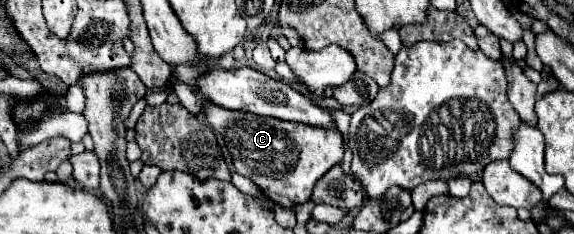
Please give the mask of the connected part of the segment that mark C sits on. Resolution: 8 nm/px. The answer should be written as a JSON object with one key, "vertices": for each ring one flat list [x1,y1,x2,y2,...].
{"vertices":[[205,103,205,113,211,127,223,135,233,157,235,171,249,177,269,201,281,207,293,209,307,203,317,179,323,177,333,165,341,163,345,153,343,135,337,127,325,129,251,113,223,111,221,107,211,107,211,103]]}

